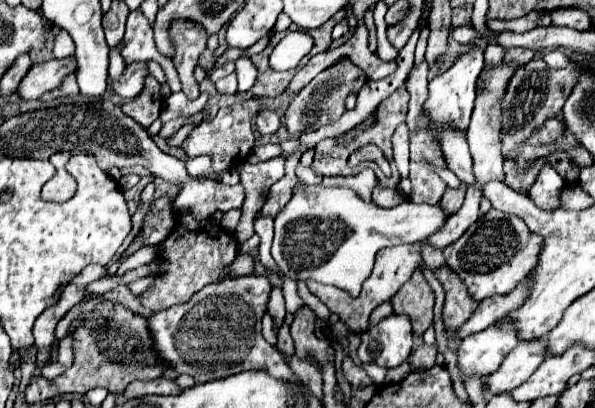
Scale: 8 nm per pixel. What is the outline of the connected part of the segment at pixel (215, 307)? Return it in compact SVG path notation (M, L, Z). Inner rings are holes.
M265 276L225 277L205 285L205 289L181 305L151 313L145 321L155 355L175 369L175 373L187 373L197 383L223 379L249 369L265 369L273 377L289 377L292 383L301 383L277 349L261 335L261 317L267 311L271 289Z

